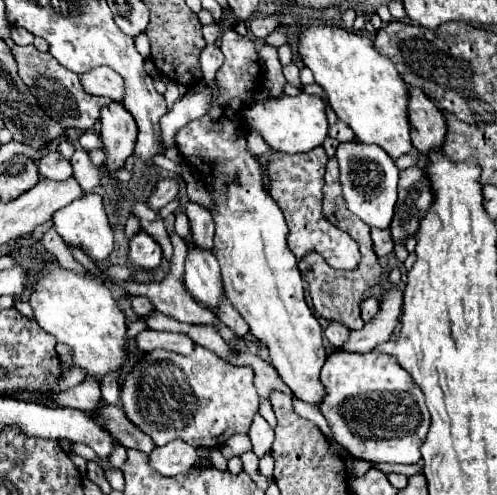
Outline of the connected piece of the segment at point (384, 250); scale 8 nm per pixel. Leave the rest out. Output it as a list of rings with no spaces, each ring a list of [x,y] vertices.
[[[371,227],[371,238],[373,238],[373,244],[375,244],[375,254],[377,256],[387,256],[393,252],[395,244],[391,240],[391,234],[389,230],[381,230],[381,228]]]

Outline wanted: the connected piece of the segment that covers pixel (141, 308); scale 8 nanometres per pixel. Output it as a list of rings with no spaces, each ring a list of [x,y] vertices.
[[[135,296],[133,302],[131,302],[131,306],[133,306],[133,310],[135,310],[139,316],[145,316],[145,314],[149,314],[149,312],[153,310],[153,304],[151,304],[147,298],[143,298],[143,296]]]

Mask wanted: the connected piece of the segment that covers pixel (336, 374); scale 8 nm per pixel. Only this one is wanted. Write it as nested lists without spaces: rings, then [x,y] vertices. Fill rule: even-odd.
[[[377,350],[367,354],[331,352],[321,368],[325,400],[319,410],[329,422],[335,442],[349,454],[367,462],[415,464],[421,458],[421,444],[429,432],[429,410],[425,394],[407,370]]]

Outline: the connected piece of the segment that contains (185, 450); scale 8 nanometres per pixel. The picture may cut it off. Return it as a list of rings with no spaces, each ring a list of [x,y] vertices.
[[[173,440],[161,448],[157,446],[149,454],[149,460],[159,474],[175,476],[189,470],[199,460],[199,454],[197,454],[197,448],[185,444],[183,440]]]

